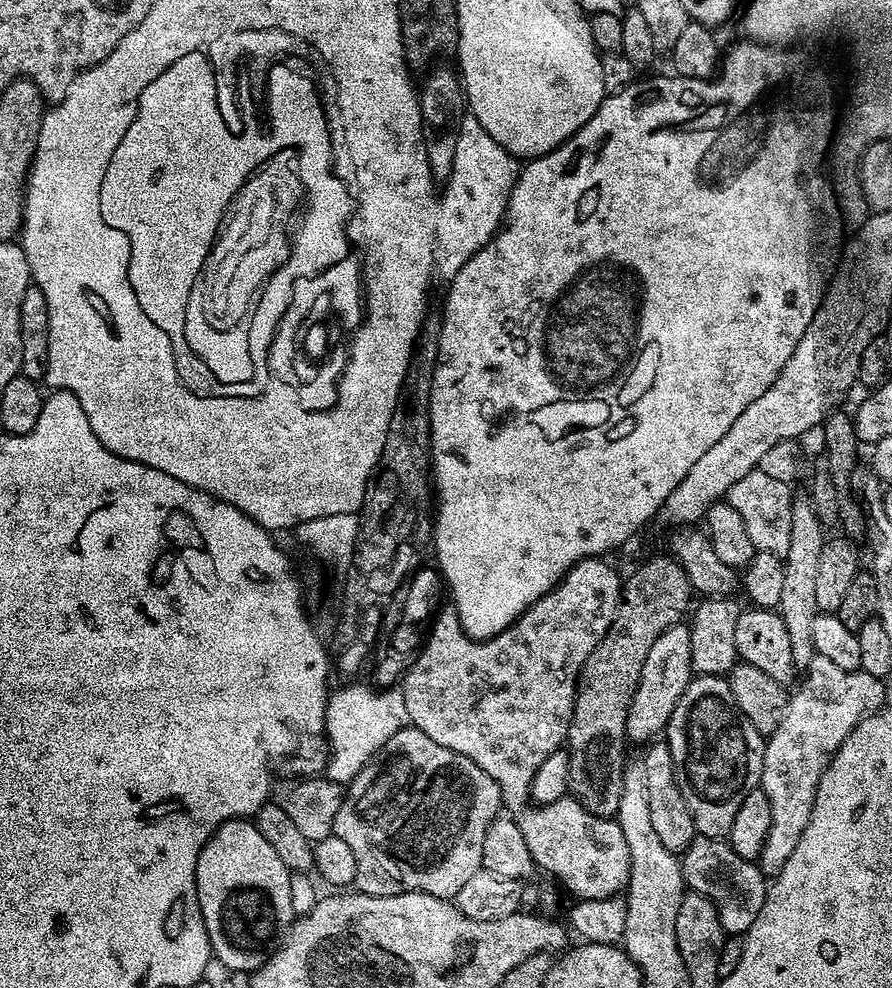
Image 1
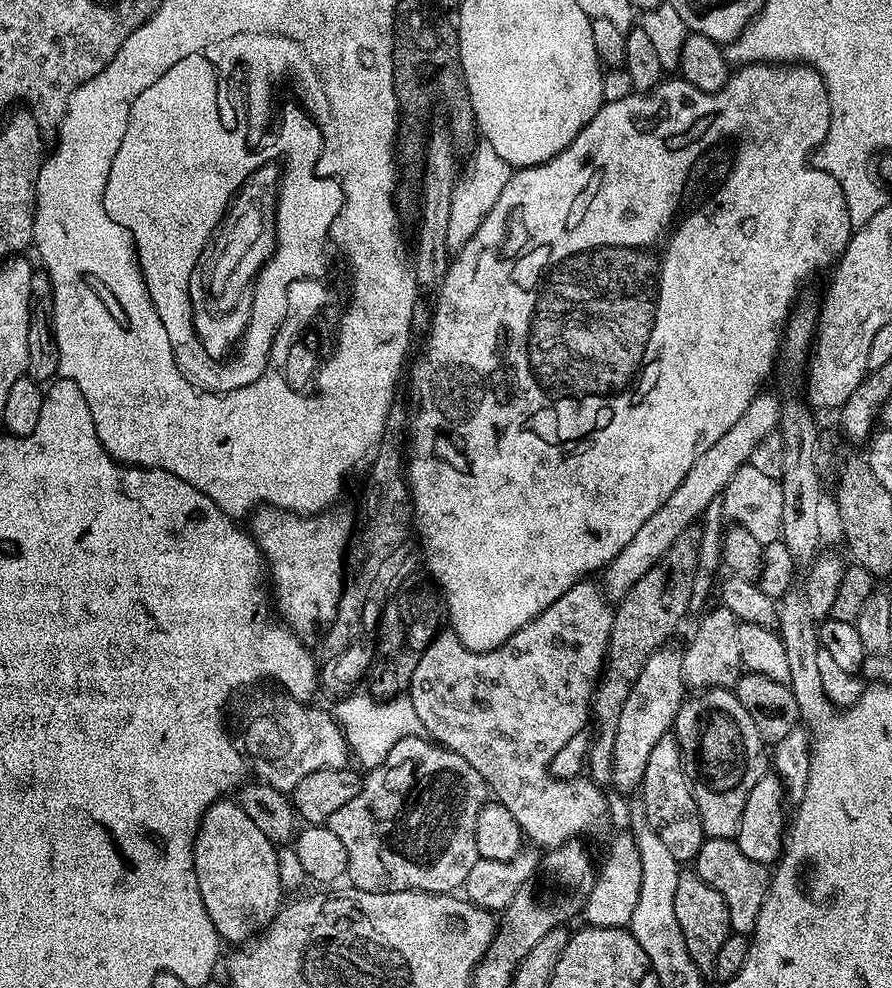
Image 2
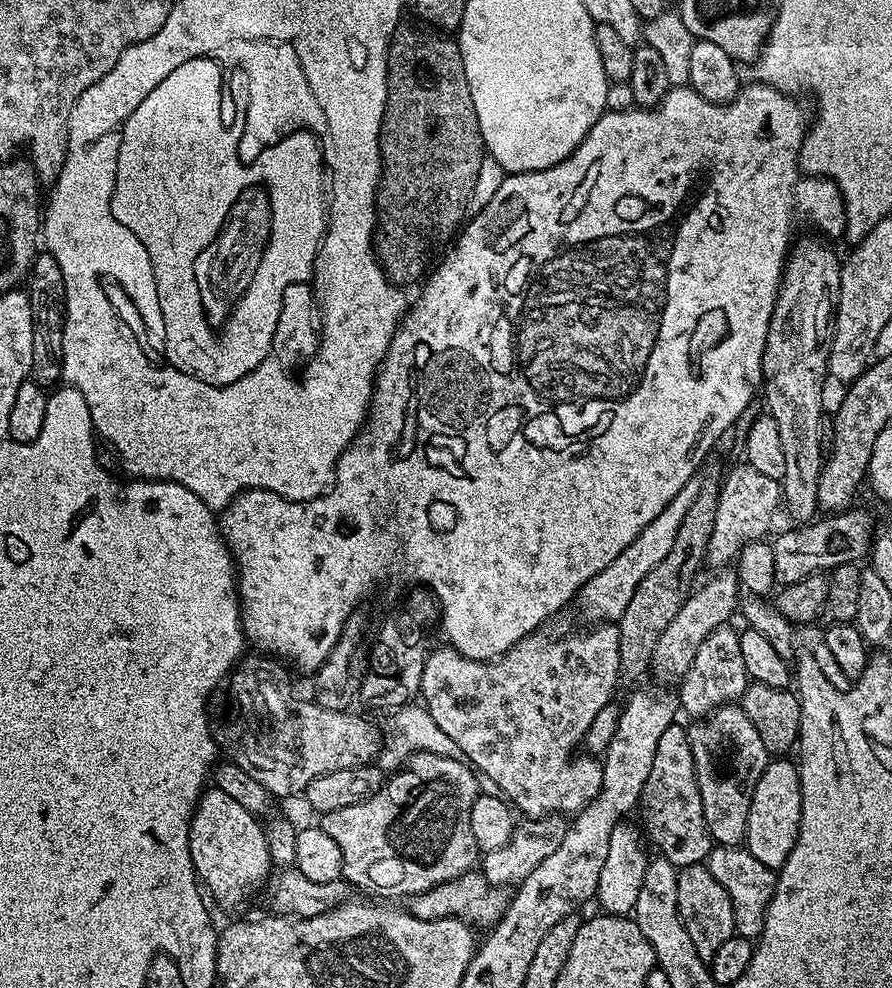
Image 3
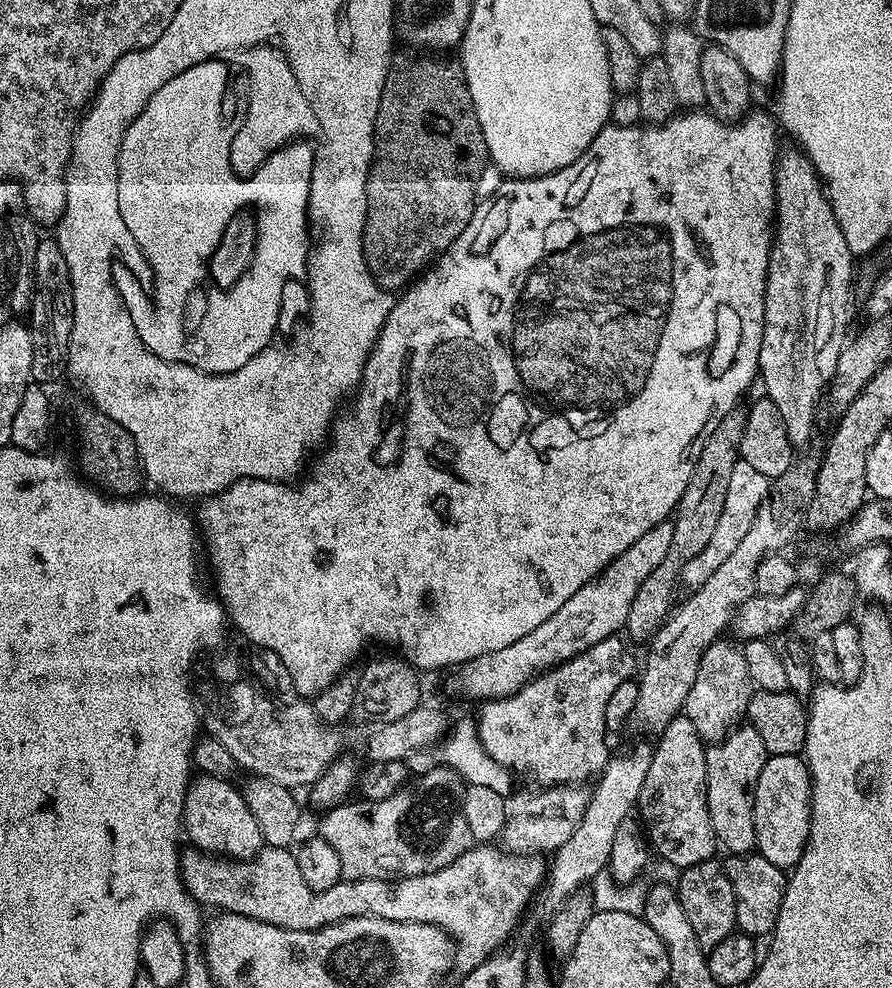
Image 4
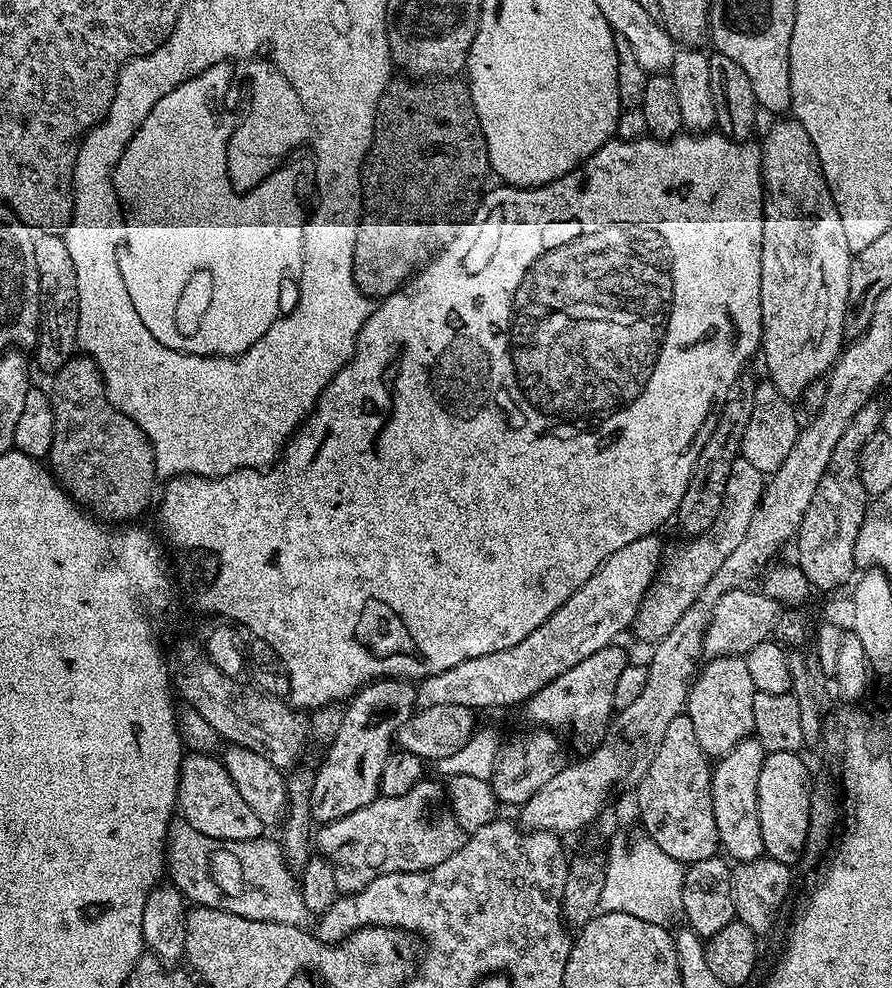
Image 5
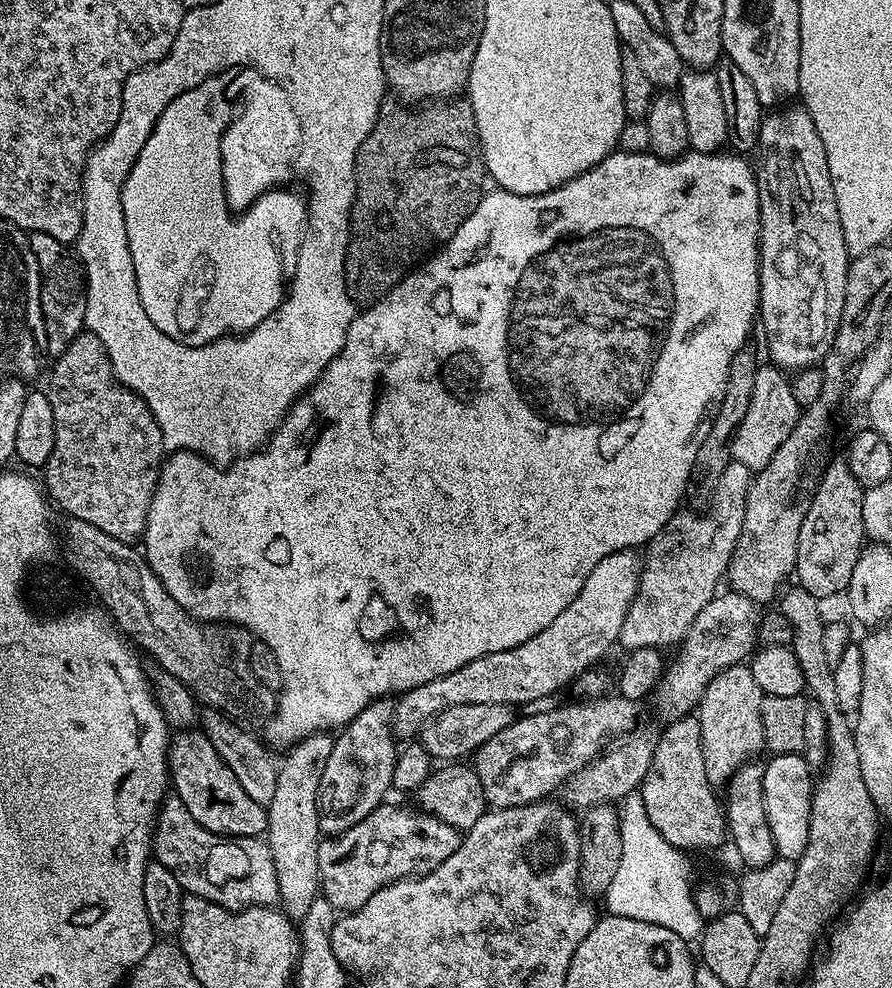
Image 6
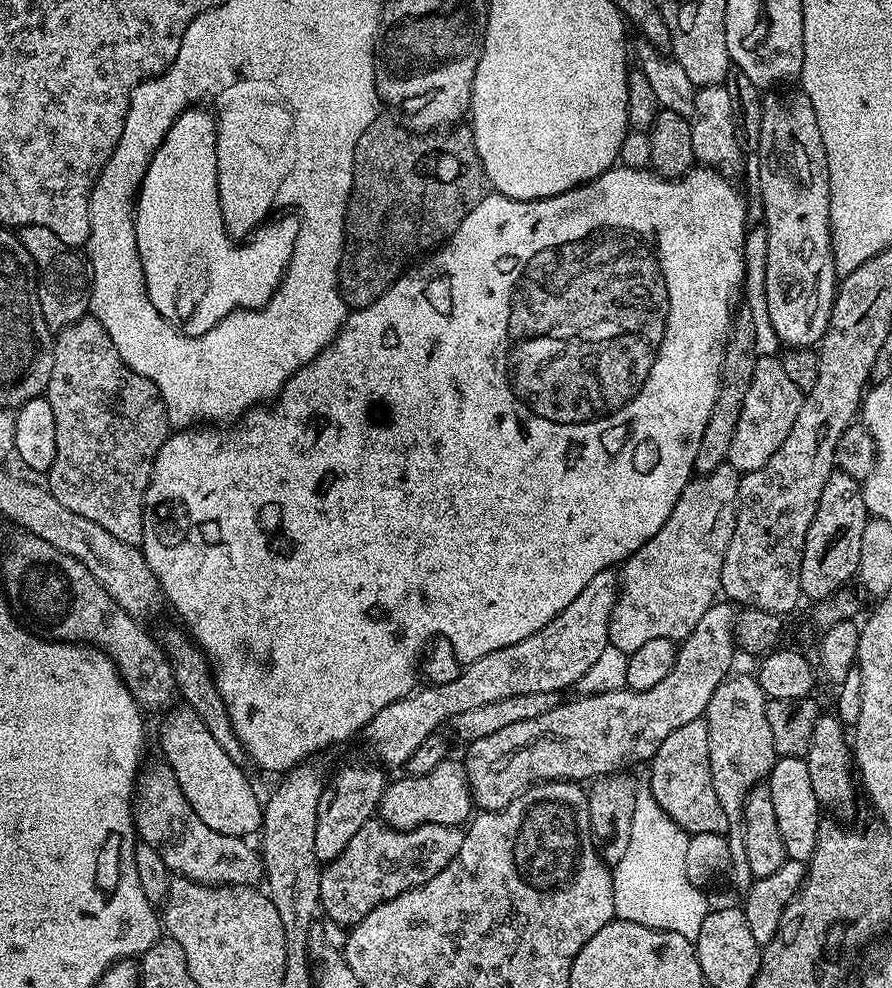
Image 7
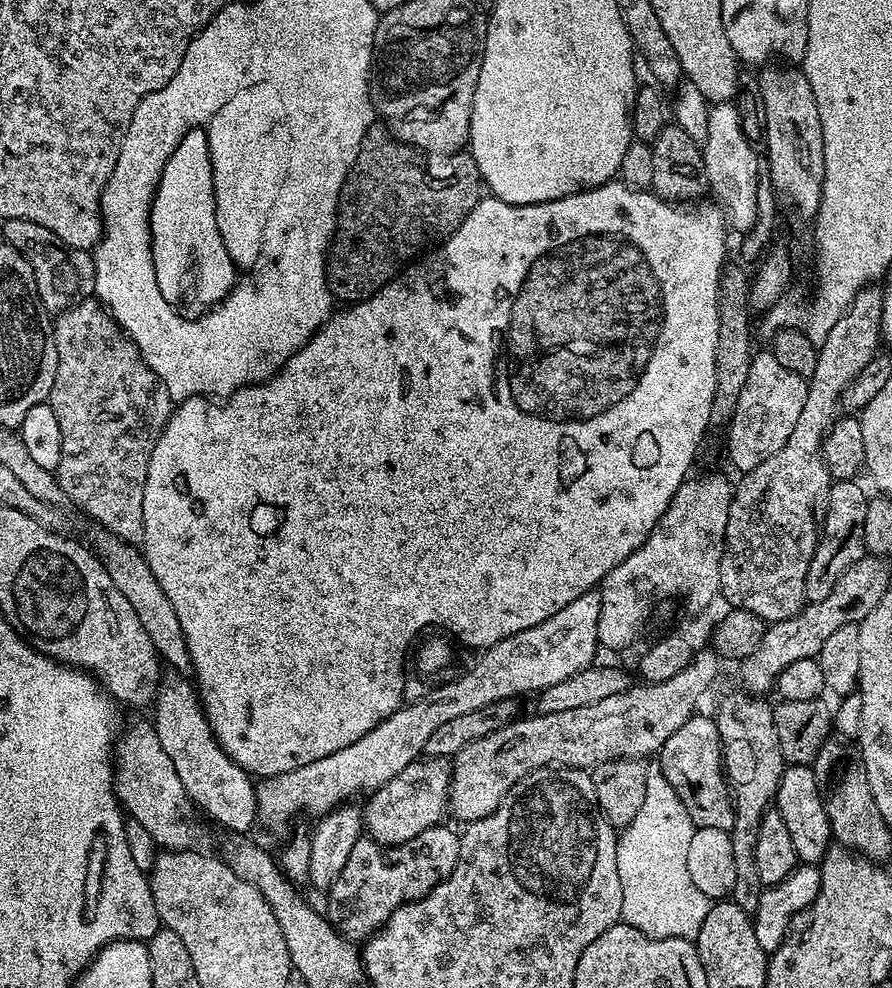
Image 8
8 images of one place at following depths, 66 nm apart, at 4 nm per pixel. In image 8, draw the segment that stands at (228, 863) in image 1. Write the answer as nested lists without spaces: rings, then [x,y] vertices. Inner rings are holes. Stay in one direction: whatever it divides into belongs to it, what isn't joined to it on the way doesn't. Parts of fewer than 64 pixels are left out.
[[[169,671],[161,679],[160,689],[156,691],[154,709],[156,720],[154,727],[158,734],[158,742],[162,742],[162,750],[174,762],[174,770],[178,770],[178,778],[182,778],[182,786],[189,800],[197,809],[200,808],[216,824],[221,824],[232,834],[248,834],[252,823],[257,823],[256,784],[253,777],[234,763],[222,749],[204,716],[204,705],[191,683],[188,684],[183,675]]]

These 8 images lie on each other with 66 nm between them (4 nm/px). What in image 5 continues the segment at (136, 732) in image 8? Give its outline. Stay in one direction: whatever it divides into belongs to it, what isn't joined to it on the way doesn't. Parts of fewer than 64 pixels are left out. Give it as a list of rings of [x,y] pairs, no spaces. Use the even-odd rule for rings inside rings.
[[[176,822],[169,827],[166,841],[166,872],[171,883],[185,898],[185,901],[201,908],[213,908],[229,912],[242,918],[258,922],[278,922],[295,928],[307,925],[310,919],[308,907],[300,893],[297,879],[290,869],[289,861],[284,855],[283,847],[272,840],[215,840],[198,834],[192,826]]]

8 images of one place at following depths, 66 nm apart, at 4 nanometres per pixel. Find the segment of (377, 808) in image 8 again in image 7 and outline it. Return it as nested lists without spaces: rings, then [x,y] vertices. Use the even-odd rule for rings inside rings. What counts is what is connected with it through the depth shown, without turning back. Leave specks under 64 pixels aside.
[[[449,758],[438,762],[438,766],[430,770],[430,774],[401,776],[401,780],[396,780],[393,784],[391,781],[385,787],[378,809],[379,819],[391,828],[396,828],[399,832],[423,824],[441,824],[454,828],[463,825],[473,815],[474,801],[468,785],[468,775],[459,759]]]

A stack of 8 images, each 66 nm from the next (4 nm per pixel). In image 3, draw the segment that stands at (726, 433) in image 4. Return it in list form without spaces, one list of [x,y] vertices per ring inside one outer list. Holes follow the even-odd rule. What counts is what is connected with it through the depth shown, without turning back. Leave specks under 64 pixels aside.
[[[718,475],[703,477],[700,480],[698,498],[694,498],[690,510],[686,510],[686,518],[682,518],[682,526],[678,526],[678,534],[674,534],[674,546],[670,546],[670,554],[638,582],[638,590],[634,590],[634,598],[630,598],[630,606],[626,606],[626,614],[620,619],[620,671],[625,677],[640,676],[652,667],[654,646],[658,646],[658,638],[662,638],[662,630],[674,622],[674,614],[682,610],[693,591],[692,579],[700,567],[705,567],[708,558],[710,538],[714,534],[714,518],[718,514],[718,500],[722,480]]]

